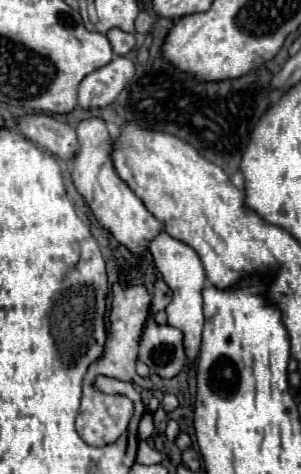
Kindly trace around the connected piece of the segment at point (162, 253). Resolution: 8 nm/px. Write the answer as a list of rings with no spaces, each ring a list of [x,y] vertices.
[[[159,232],[149,242],[149,252],[153,254],[155,266],[161,272],[163,280],[173,290],[173,300],[165,308],[169,326],[179,328],[183,332],[183,336],[185,336],[185,352],[187,352],[187,358],[193,362],[197,358],[197,354],[199,354],[201,332],[203,332],[203,322],[205,322],[205,318],[203,318],[203,298],[201,298],[201,290],[203,290],[203,284],[205,284],[203,264],[199,260],[197,252],[189,244],[171,238],[167,232]]]

